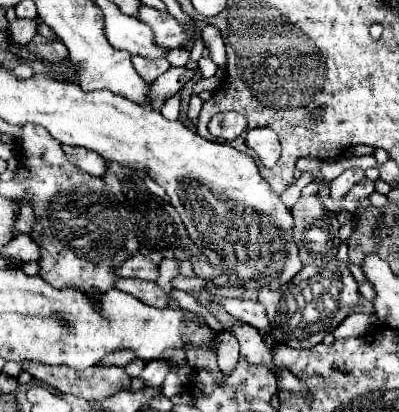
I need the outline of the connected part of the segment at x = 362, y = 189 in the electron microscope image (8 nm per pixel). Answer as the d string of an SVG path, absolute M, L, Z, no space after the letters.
M364 178L360 184L356 184L356 186L348 192L346 198L342 198L342 202L336 204L336 202L332 200L332 196L328 196L328 198L324 200L324 204L326 204L328 210L348 210L348 212L354 214L354 210L356 210L356 206L360 204L360 200L368 198L372 192L374 192L374 182L368 180L368 178Z

